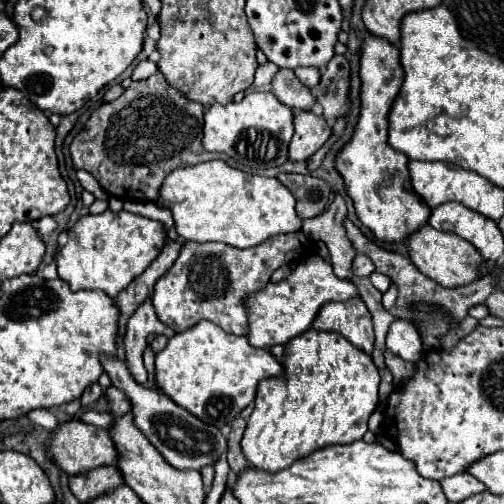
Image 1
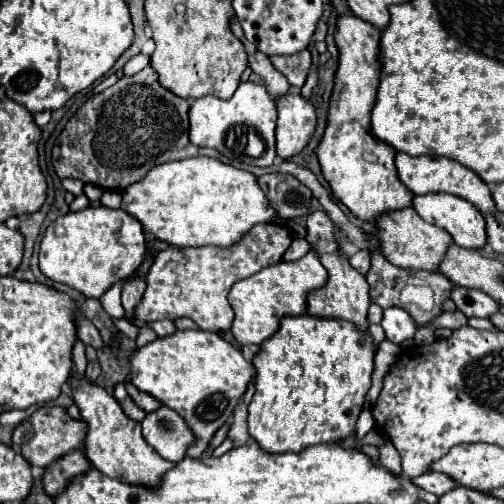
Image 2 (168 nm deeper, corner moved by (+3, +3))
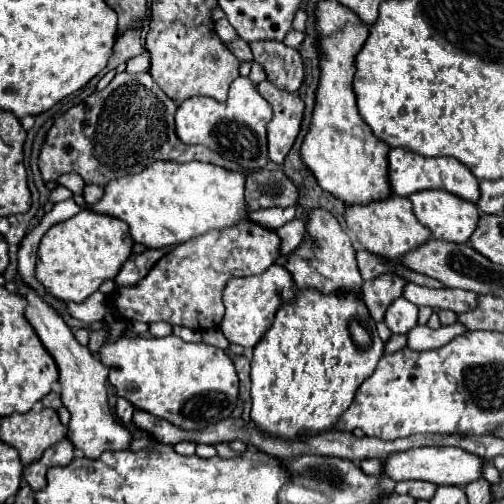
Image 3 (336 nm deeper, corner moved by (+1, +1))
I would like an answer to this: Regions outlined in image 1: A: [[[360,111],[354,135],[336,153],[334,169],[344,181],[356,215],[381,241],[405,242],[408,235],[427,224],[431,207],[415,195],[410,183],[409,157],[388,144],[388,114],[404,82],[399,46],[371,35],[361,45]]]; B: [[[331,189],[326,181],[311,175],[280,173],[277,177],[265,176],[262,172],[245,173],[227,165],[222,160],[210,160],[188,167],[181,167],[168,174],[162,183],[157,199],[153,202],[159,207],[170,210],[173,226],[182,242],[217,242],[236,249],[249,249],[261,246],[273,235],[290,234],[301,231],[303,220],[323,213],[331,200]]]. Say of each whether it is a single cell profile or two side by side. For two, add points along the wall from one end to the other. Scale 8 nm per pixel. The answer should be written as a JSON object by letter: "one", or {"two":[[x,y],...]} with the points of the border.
{"A":"one","B":{"two":[[274,178],[291,194],[295,200],[295,212],[303,219]]}}

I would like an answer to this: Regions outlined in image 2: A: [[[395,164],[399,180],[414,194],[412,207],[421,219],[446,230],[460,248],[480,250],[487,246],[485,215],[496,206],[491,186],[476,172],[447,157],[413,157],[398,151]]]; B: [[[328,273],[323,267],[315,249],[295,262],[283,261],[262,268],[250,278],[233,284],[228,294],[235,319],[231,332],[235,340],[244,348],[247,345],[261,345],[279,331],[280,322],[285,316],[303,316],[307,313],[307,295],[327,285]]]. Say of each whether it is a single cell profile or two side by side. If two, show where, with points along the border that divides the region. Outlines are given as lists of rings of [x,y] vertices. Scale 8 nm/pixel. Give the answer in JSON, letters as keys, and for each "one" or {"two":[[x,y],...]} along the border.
{"A":{"two":[[414,195],[429,192],[452,193],[470,201],[484,215]]},"B":"one"}

